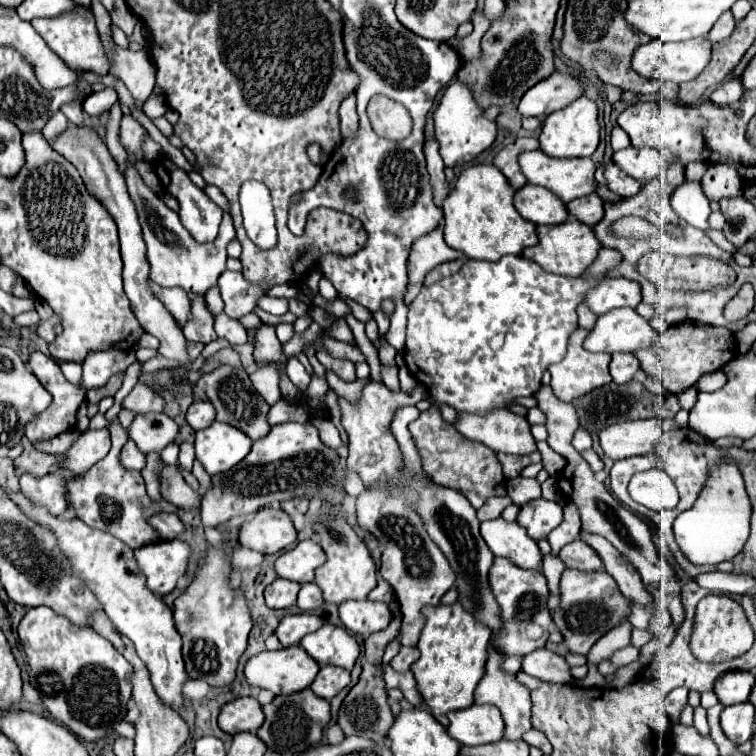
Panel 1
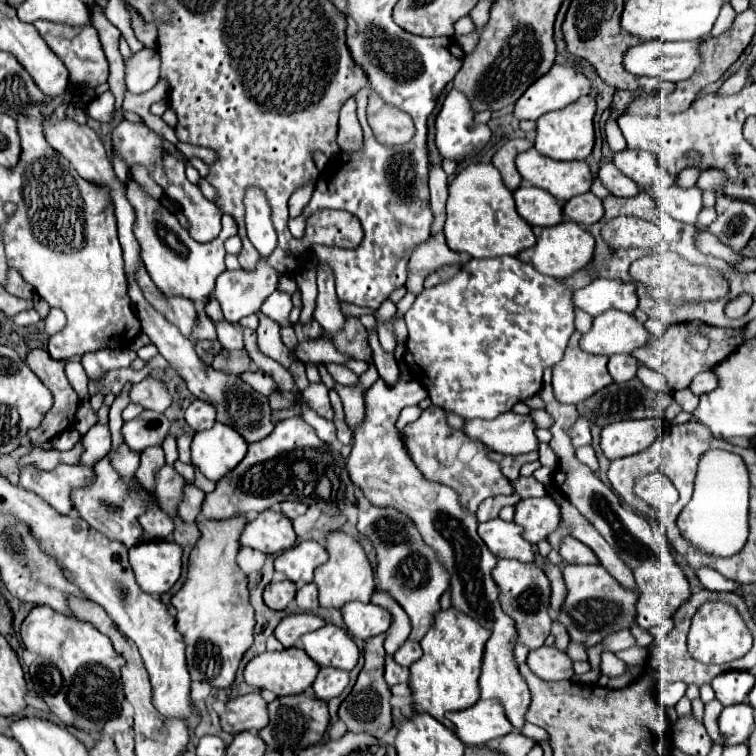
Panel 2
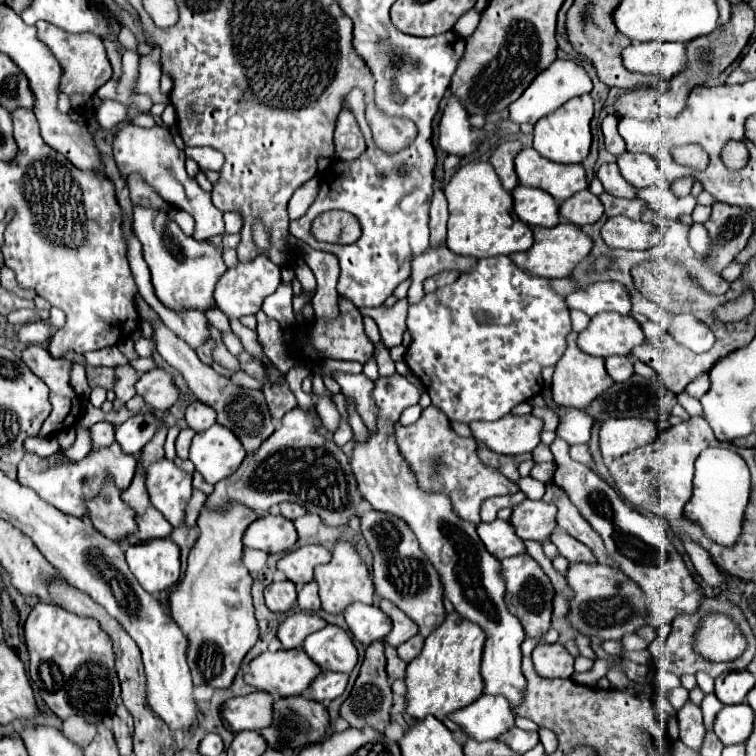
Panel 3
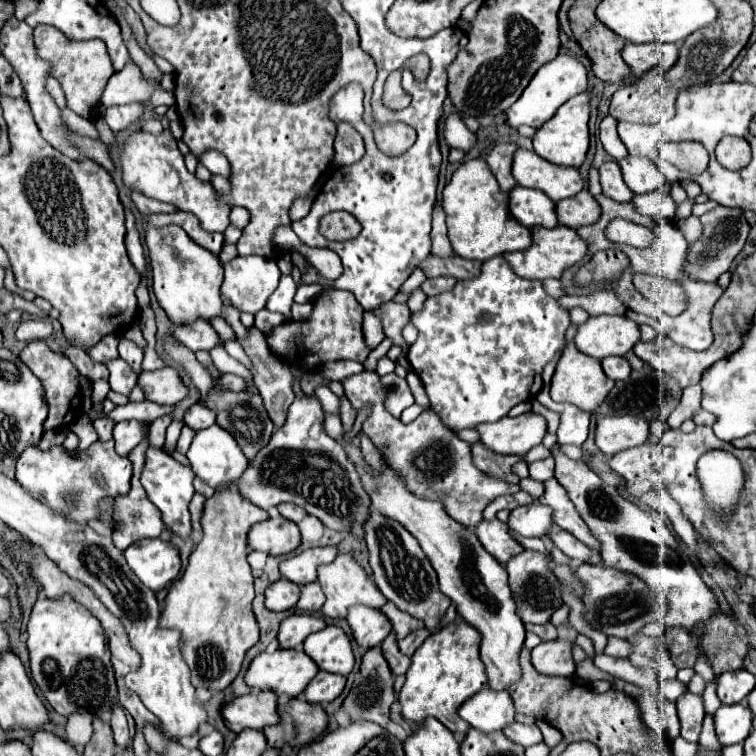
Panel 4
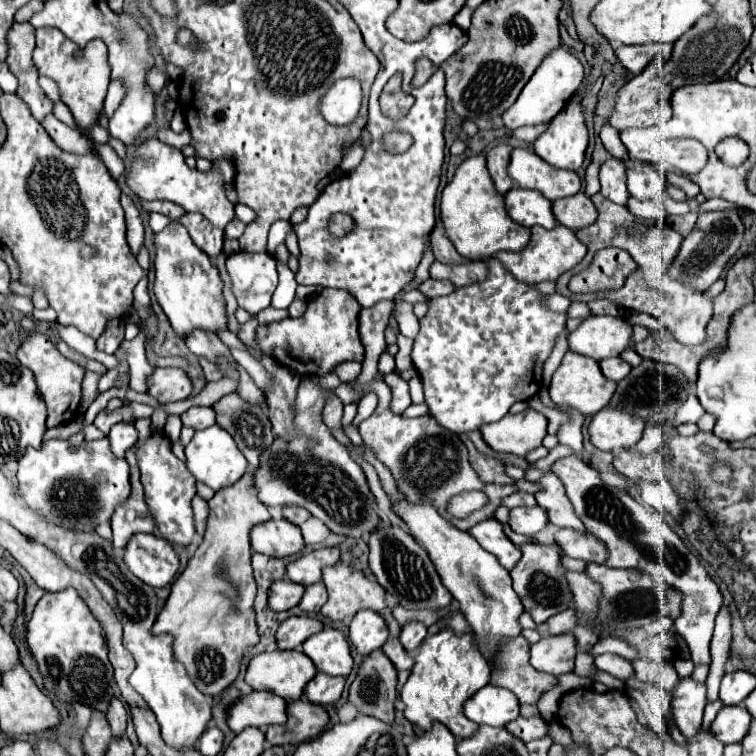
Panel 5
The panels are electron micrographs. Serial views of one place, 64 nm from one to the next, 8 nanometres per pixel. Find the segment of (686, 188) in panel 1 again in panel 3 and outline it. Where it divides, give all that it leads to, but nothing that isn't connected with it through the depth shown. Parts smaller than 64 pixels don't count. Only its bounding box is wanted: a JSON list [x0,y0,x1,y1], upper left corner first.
[636,188,696,220]

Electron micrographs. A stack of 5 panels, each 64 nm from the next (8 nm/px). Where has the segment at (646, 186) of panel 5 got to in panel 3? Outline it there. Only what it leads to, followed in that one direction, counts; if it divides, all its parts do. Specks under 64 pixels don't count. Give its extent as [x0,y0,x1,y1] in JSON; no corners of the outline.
[616,152,658,190]

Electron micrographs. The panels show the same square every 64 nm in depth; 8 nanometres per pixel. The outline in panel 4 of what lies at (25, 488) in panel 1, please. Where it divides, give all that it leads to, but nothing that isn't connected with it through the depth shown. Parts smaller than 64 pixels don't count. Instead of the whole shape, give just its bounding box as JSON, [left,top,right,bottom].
[16,442,132,524]

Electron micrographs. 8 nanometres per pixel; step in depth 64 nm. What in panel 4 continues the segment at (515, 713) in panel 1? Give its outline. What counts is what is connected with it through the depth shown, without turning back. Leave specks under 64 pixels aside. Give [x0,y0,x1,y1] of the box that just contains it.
[360,372,524,690]

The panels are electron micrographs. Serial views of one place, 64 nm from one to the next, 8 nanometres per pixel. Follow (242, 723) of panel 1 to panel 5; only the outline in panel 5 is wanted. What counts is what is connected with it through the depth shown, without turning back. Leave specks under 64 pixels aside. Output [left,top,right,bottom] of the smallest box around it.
[228,692,286,734]

